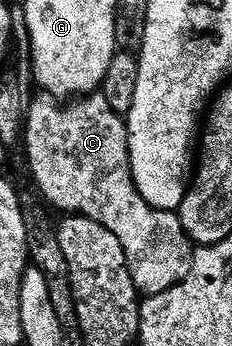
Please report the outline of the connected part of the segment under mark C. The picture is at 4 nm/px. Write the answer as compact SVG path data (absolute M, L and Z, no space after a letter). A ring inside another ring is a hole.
M45 94L35 95L30 101L24 129L24 148L26 144L26 160L34 175L33 187L51 209L59 208L62 214L87 216L89 220L103 224L109 232L116 234L120 246L124 246L132 282L143 297L171 292L181 280L188 278L194 261L195 245L186 235L177 212L161 212L138 193L130 169L130 135L125 119L108 106L101 94L71 103L74 104L71 108L61 108L58 104L61 103Z

